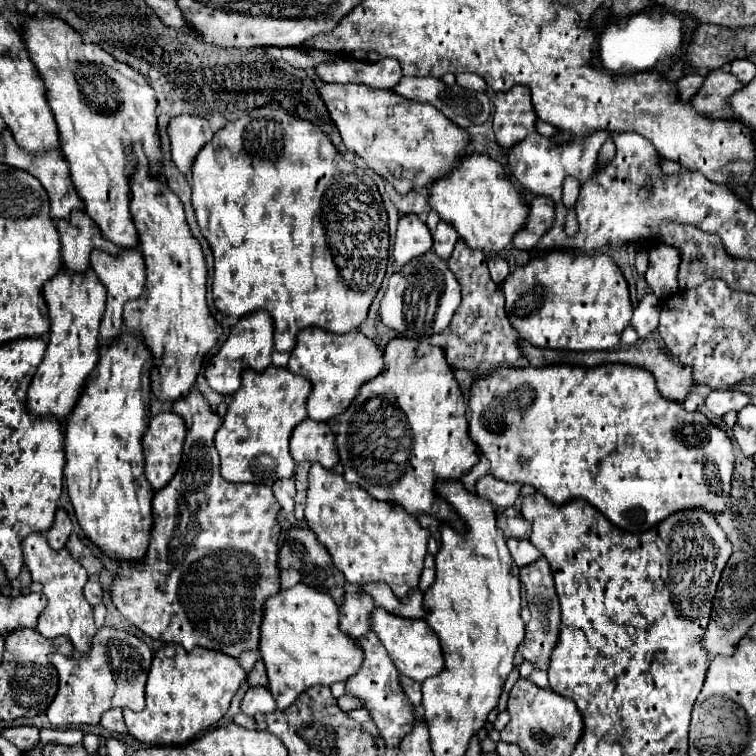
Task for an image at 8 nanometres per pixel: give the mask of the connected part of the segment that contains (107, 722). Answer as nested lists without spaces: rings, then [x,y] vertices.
[[[121,709],[107,711],[107,713],[103,715],[103,719],[101,719],[101,725],[103,725],[103,729],[107,729],[111,735],[125,735],[125,733],[127,733],[127,727],[125,727]]]

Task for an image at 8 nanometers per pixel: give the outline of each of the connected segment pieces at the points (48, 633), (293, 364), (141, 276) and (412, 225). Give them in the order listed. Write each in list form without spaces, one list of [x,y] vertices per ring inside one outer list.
[[[33,533],[23,541],[23,555],[33,581],[39,581],[43,585],[43,593],[47,595],[47,601],[49,601],[43,615],[39,617],[37,631],[47,639],[65,635],[71,639],[77,653],[81,655],[87,653],[91,647],[91,639],[97,633],[97,627],[93,623],[93,607],[83,597],[83,587],[89,579],[87,571],[71,557],[67,549],[53,551],[47,539],[39,533]]]
[[[307,327],[299,333],[287,367],[295,375],[303,375],[305,379],[309,379],[313,385],[313,391],[307,399],[309,419],[327,423],[347,411],[355,395],[359,395],[359,387],[363,387],[363,383],[371,381],[383,371],[383,353],[377,343],[365,337],[361,331],[335,335],[319,327]]]
[[[139,249],[133,251],[121,251],[119,255],[105,255],[101,251],[93,251],[91,255],[91,269],[97,273],[99,281],[107,289],[107,311],[101,321],[101,343],[109,345],[113,339],[119,337],[121,327],[123,327],[123,305],[127,301],[139,299],[141,293],[145,291],[145,263],[143,255],[139,255]]]
[[[403,215],[397,225],[397,235],[393,243],[393,259],[397,267],[403,267],[411,259],[425,255],[433,247],[431,233],[427,225],[417,215]]]

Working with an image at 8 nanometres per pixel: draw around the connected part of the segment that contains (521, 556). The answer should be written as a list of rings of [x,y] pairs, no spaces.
[[[507,539],[507,547],[517,567],[527,567],[529,563],[535,563],[543,557],[541,551],[531,545],[529,539]]]

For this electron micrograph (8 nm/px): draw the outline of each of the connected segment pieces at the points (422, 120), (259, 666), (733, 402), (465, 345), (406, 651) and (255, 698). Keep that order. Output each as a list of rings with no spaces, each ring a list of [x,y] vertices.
[[[323,85],[319,89],[333,123],[337,125],[343,145],[363,157],[367,165],[387,179],[397,193],[407,195],[415,189],[429,187],[439,175],[455,169],[471,135],[455,127],[439,109],[429,103],[409,101],[395,91],[377,91],[363,85]]]
[[[257,659],[255,665],[253,665],[253,669],[249,671],[249,675],[247,675],[247,683],[249,683],[249,685],[267,685],[265,665],[263,665],[261,659]]]
[[[727,389],[727,391],[713,391],[705,399],[705,407],[715,415],[723,417],[727,411],[741,411],[745,405],[749,405],[751,397],[747,393],[741,393],[739,389]]]
[[[459,239],[459,243],[455,245],[455,251],[451,253],[449,267],[461,285],[463,301],[461,301],[457,313],[453,315],[449,327],[443,329],[441,333],[433,335],[431,343],[443,347],[451,367],[467,369],[471,373],[475,373],[475,371],[487,373],[497,367],[523,367],[525,363],[521,361],[521,351],[517,349],[519,335],[507,319],[501,287],[497,283],[493,283],[489,277],[487,255],[483,251],[469,249]]]
[[[377,607],[373,611],[371,621],[373,621],[373,631],[385,645],[387,653],[391,655],[401,675],[407,675],[421,683],[427,677],[433,677],[445,669],[445,659],[443,659],[443,651],[439,645],[439,637],[429,629],[425,619],[403,619],[399,615],[391,615],[389,611],[383,611]]]
[[[249,687],[241,701],[241,713],[251,717],[257,713],[271,713],[275,709],[275,699],[267,687]]]

